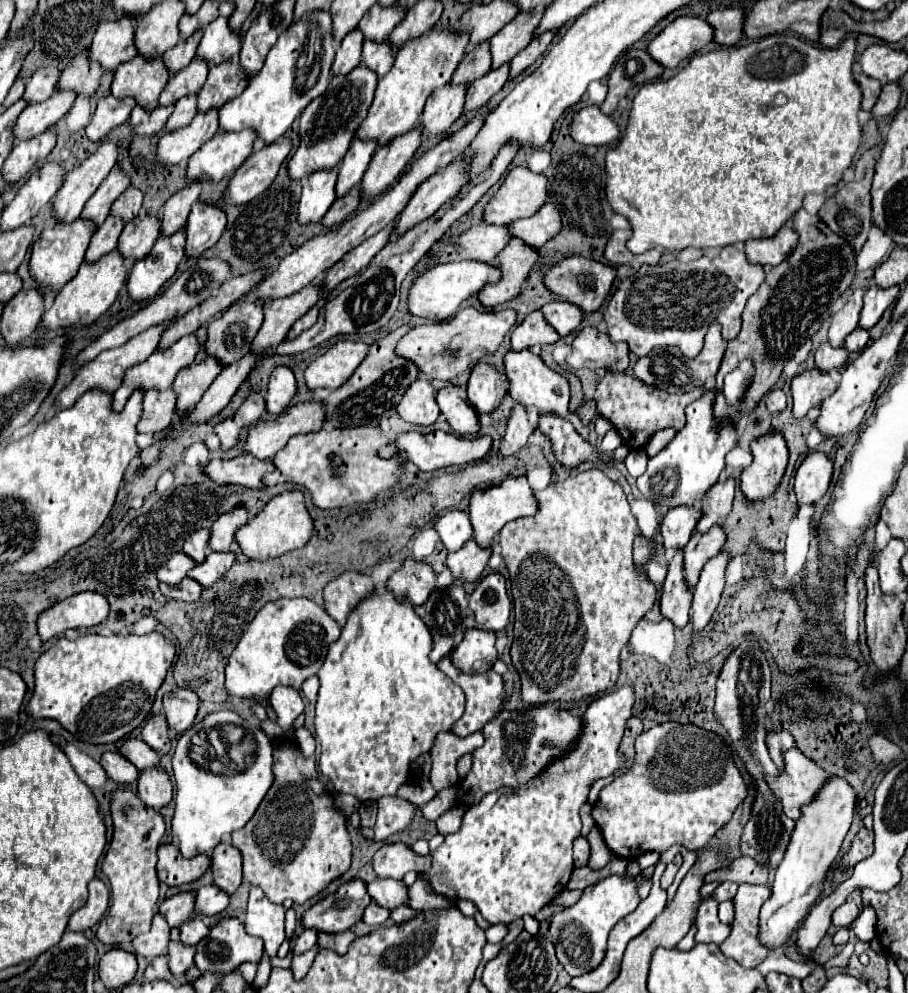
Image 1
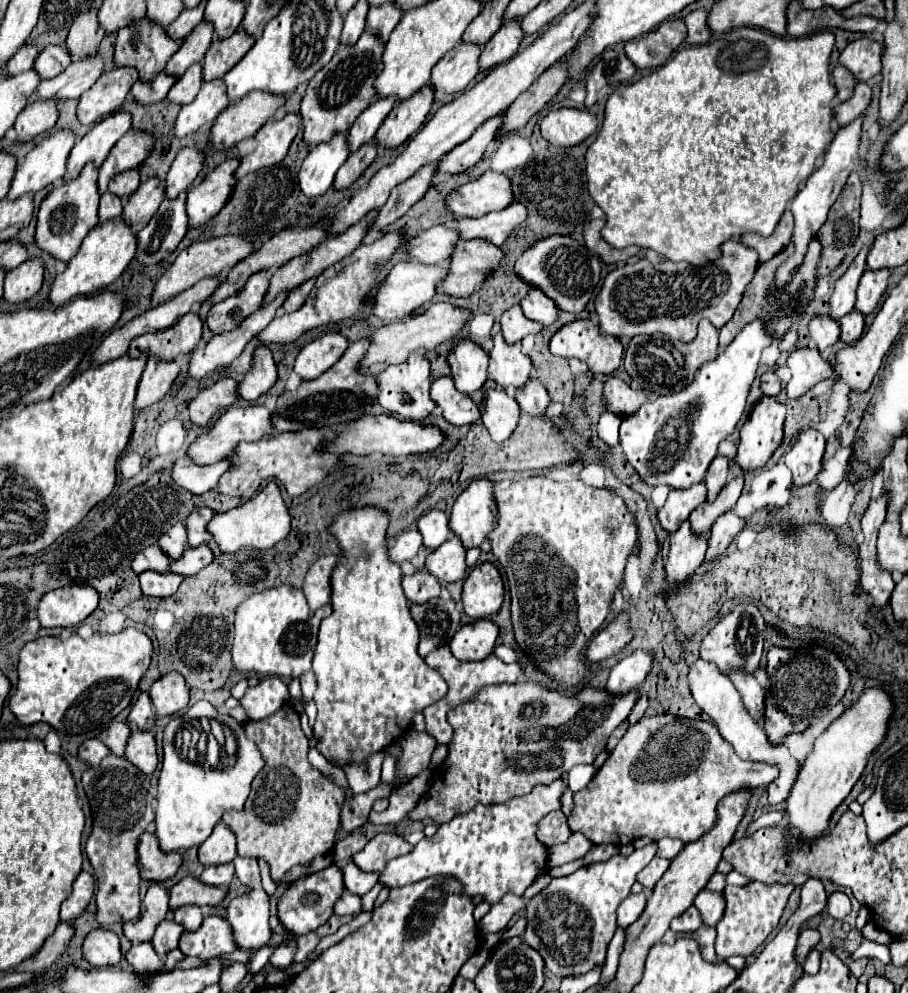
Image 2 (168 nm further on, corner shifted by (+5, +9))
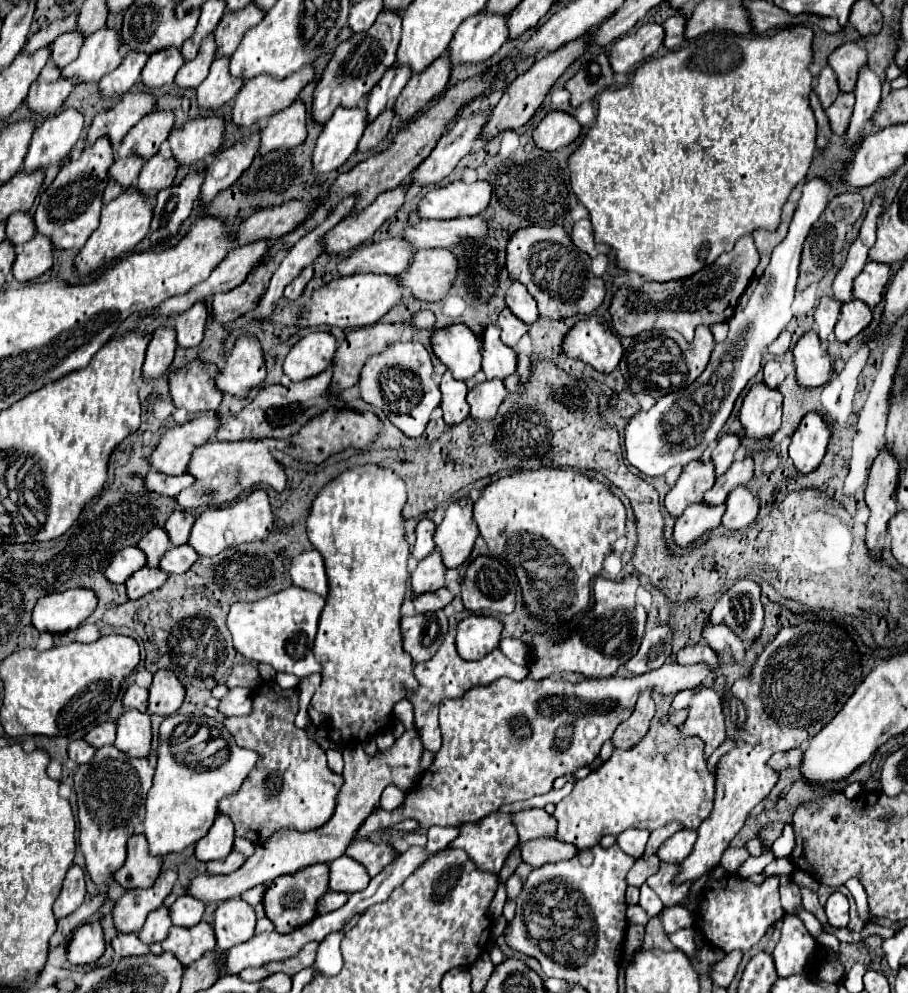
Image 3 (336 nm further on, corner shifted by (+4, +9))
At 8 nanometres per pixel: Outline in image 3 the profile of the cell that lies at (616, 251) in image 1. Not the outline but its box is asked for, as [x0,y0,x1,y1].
[572,219,600,257]

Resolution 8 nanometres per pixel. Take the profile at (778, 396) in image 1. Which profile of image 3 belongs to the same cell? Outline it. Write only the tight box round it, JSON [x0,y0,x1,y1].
[764,361,784,389]

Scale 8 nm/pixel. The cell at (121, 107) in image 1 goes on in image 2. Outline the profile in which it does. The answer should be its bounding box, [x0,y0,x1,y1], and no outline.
[77,67,139,125]

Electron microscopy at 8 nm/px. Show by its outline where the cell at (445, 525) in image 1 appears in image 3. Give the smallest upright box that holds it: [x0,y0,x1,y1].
[414,519,436,559]

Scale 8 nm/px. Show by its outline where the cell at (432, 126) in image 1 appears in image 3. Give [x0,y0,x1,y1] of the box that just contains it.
[448,11,508,65]

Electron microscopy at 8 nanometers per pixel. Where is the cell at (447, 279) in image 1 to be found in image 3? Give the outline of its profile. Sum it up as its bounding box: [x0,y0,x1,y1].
[300,273,402,327]

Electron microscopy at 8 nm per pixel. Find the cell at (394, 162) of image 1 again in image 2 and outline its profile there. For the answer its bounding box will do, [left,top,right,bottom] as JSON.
[375,85,433,147]

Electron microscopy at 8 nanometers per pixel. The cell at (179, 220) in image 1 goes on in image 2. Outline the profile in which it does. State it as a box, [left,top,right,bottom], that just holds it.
[165,147,205,199]

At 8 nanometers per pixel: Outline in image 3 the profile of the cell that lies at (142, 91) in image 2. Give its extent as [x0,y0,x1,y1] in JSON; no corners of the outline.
[142,49,184,89]

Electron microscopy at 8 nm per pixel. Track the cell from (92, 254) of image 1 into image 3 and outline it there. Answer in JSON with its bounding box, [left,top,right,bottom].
[104,179,122,205]

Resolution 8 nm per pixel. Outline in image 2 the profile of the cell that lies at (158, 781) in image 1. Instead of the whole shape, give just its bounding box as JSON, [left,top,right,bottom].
[125,731,157,775]

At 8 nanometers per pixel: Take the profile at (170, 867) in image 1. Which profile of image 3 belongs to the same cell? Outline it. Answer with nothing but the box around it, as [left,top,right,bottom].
[118,833,164,889]

